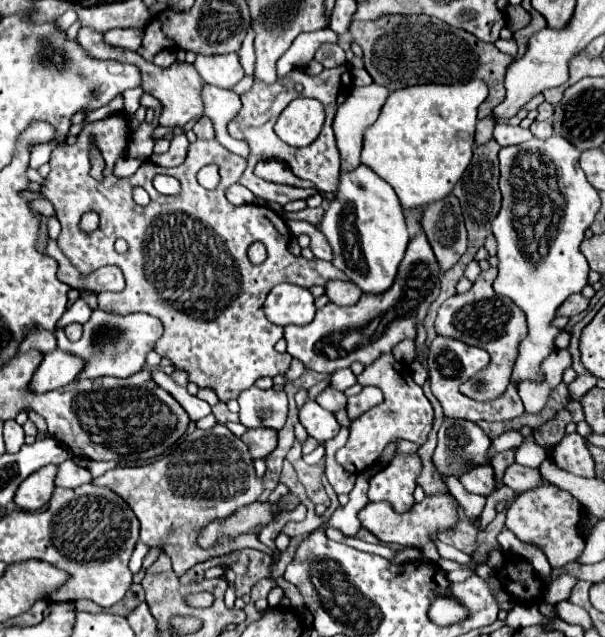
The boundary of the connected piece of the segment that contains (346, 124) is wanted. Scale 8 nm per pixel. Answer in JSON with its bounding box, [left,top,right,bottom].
[334,85,388,169]

